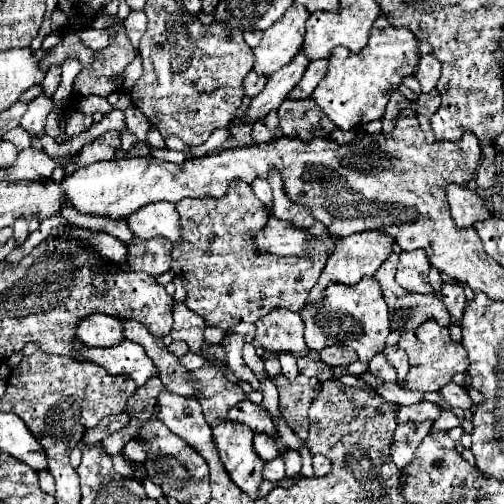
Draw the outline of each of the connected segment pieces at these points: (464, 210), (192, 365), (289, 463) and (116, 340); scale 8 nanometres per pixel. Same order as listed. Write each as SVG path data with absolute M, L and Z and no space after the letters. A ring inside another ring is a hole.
M451 184L447 188L447 200L451 206L451 218L457 228L471 228L475 222L485 220L491 214L485 208L485 202L465 186Z
M187 352L183 358L181 358L181 364L187 368L187 370L195 370L195 368L201 368L205 364L205 360L193 352Z
M287 450L281 458L285 462L285 476L287 478L293 478L301 472L301 458L299 458L297 450Z
M91 314L89 318L81 320L81 326L77 328L77 338L85 346L97 346L97 348L117 346L125 340L123 322L115 316Z

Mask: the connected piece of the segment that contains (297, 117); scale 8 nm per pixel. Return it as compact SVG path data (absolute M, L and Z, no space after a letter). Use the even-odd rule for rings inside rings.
M311 98L301 102L283 100L277 114L283 134L303 142L309 142L309 138L329 138L335 128L333 122L329 122L329 118L321 114L321 108L315 106Z

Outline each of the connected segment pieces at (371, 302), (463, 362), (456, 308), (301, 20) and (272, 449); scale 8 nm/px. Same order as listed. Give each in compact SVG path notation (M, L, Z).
M365 276L357 286L329 284L325 292L325 302L313 306L313 310L301 310L305 322L305 342L311 350L321 350L323 346L343 344L351 346L361 362L371 362L371 358L385 348L385 340L391 332L387 304L383 300L379 284L373 277Z
M425 320L415 330L401 334L397 342L409 356L409 374L401 382L405 390L421 390L421 392L437 392L441 386L449 384L451 378L459 372L467 370L467 352L459 342L453 342L449 336L449 328L439 326L433 320Z
M443 282L441 300L445 302L445 306L449 310L453 324L461 324L461 316L463 316L463 308L465 308L463 286L459 282Z
M291 6L269 30L263 32L263 40L255 52L253 72L259 76L271 76L275 70L287 66L301 50L305 36L305 22L309 12L305 6Z
M255 434L253 444L255 444L257 454L261 454L261 458L267 458L267 462L279 456L279 450L277 450L277 444L275 444L275 438L269 436L269 434Z

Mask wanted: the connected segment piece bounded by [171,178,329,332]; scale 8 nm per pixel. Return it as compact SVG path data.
M235 178L221 198L183 198L177 202L183 226L183 242L173 248L171 270L187 290L187 308L199 314L207 326L229 330L239 322L257 322L275 308L299 312L309 290L315 286L329 252L313 236L309 260L277 256L259 250L255 234L269 220L269 210L253 194L247 182Z

